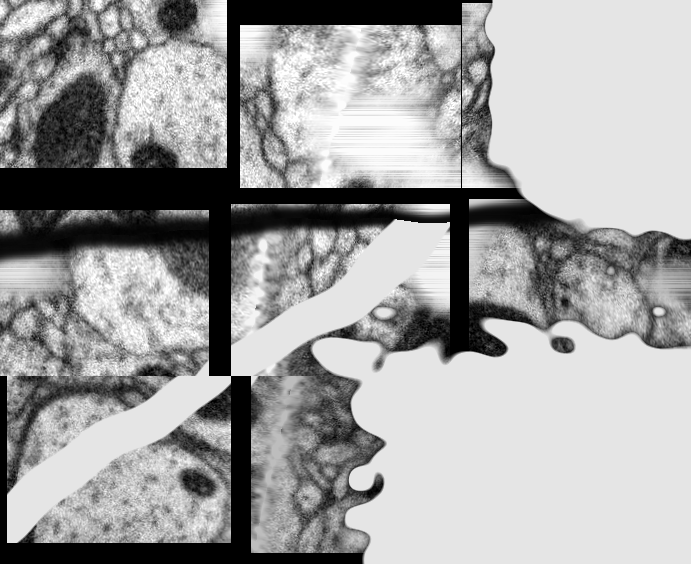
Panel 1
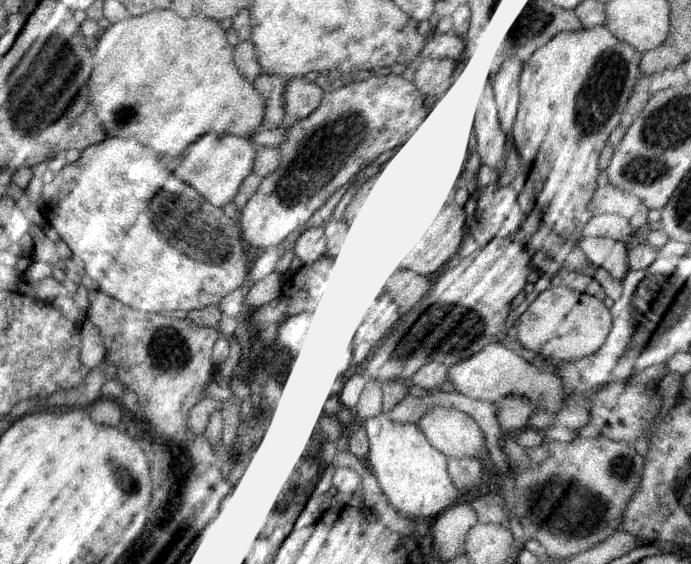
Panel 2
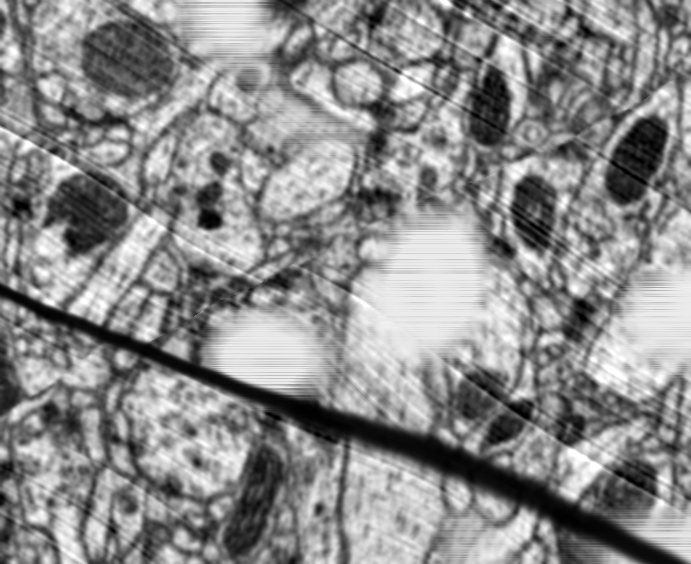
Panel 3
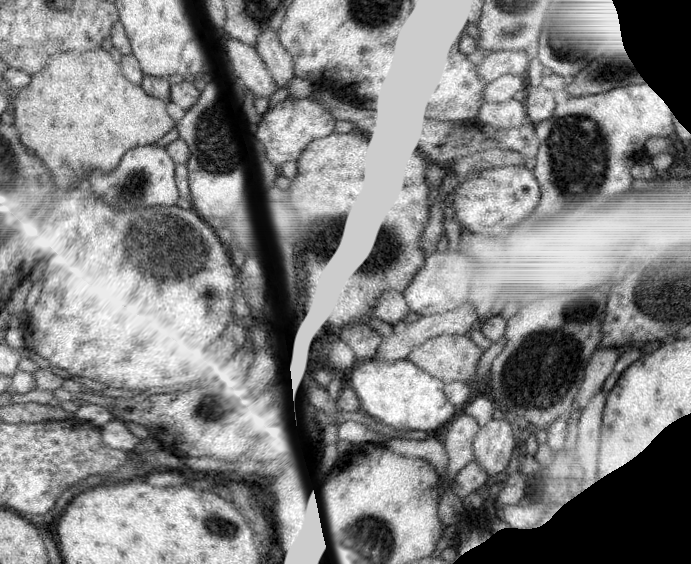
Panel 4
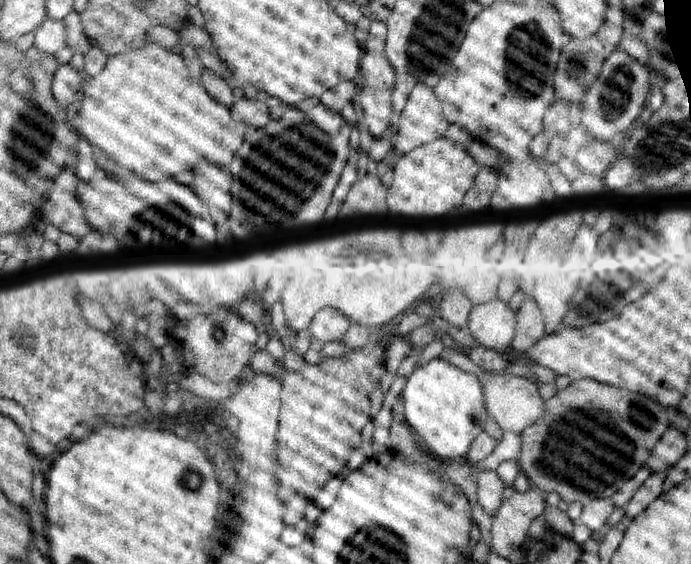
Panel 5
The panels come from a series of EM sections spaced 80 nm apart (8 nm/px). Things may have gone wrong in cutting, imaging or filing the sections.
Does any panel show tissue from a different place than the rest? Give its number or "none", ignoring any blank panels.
3

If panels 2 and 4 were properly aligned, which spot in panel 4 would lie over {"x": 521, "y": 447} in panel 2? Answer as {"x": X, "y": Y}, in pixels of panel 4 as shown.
{"x": 495, "y": 337}

